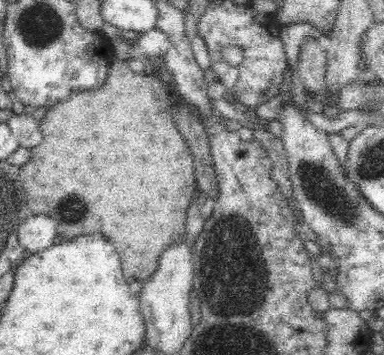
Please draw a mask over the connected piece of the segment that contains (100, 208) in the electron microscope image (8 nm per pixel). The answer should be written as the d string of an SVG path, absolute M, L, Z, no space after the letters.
M114 57L108 64L107 76L102 85L82 90L78 95L68 96L66 99L62 99L60 103L55 103L52 107L47 108L45 115L39 119L42 139L38 145L31 148L29 160L19 167L20 181L22 181L22 185L28 194L28 204L32 214L46 213L46 215L52 215L58 223L58 231L66 237L78 237L78 235L90 233L94 229L108 235L108 239L118 247L126 279L139 279L145 282L156 271L158 256L164 249L170 243L184 241L189 203L196 199L198 192L193 170L193 157L182 139L181 133L176 129L171 112L173 101L170 99L168 92L166 84L153 69L137 73L128 66L126 60Z

